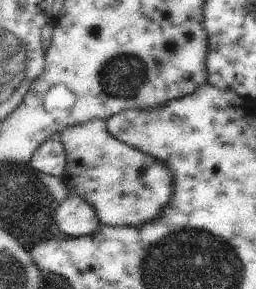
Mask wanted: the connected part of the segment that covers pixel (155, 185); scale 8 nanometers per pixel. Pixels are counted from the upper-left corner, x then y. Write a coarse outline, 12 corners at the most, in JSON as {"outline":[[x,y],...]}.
{"outline":[[105,120],[65,128],[65,185],[101,225],[141,226],[173,196],[169,166]]}

